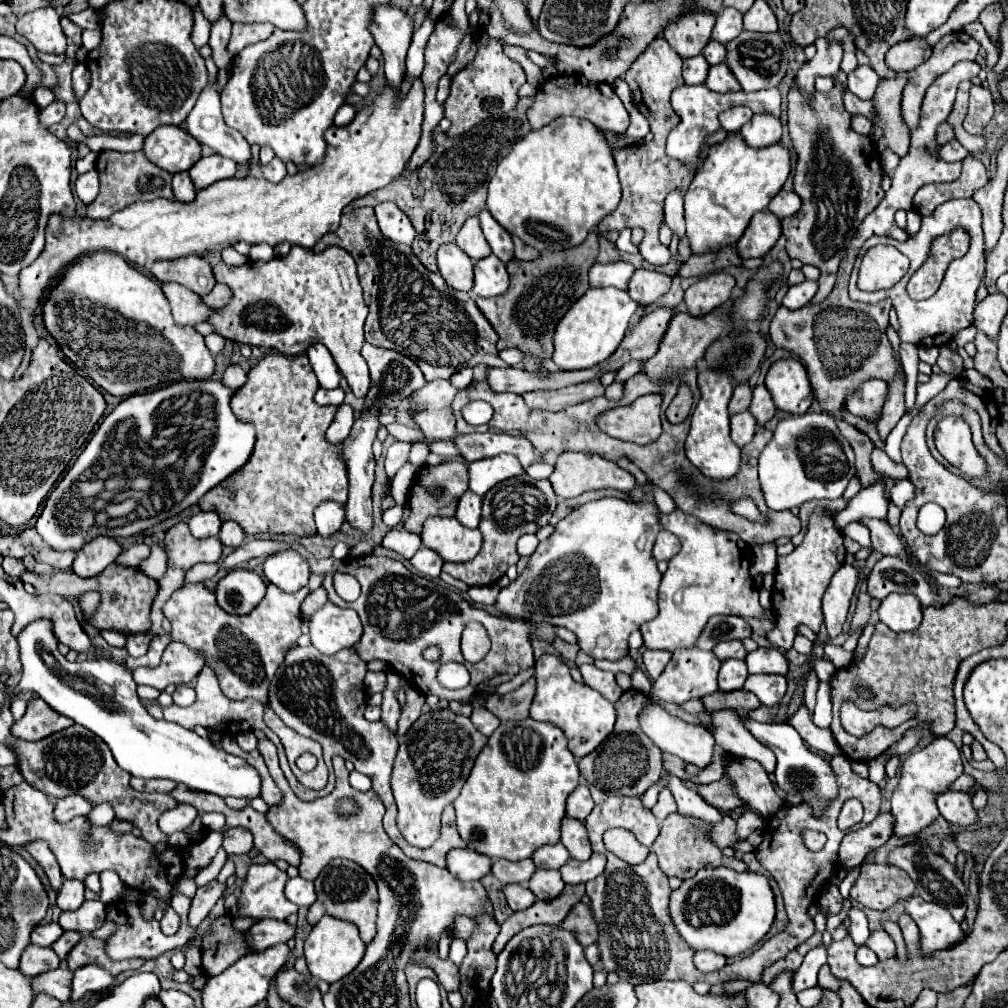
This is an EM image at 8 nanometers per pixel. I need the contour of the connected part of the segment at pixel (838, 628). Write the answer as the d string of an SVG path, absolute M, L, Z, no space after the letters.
M844 564L830 580L830 586L822 600L824 626L830 640L834 640L842 632L856 584L858 584L858 570L852 564Z

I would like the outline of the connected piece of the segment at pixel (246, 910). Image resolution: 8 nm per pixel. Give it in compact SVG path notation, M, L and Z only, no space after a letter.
M272 862L252 864L242 882L238 914L276 920L286 920L290 914L296 914L298 906L284 896L286 882L286 872L276 868Z

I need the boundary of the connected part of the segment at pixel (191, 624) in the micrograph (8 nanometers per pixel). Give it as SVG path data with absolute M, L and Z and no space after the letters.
M186 584L168 598L162 612L172 622L172 640L184 640L206 654L206 666L216 672L226 698L256 698L266 702L274 672L282 664L290 644L296 644L300 636L300 604L308 592L308 586L288 594L268 584L264 600L248 616L232 616L216 604L214 592L204 584Z

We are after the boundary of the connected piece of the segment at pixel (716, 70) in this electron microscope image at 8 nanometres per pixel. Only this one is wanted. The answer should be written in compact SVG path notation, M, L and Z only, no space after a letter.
M726 64L710 66L710 72L708 72L708 78L704 84L712 92L738 92L740 90L740 82L736 80L736 76L732 76L732 72Z

